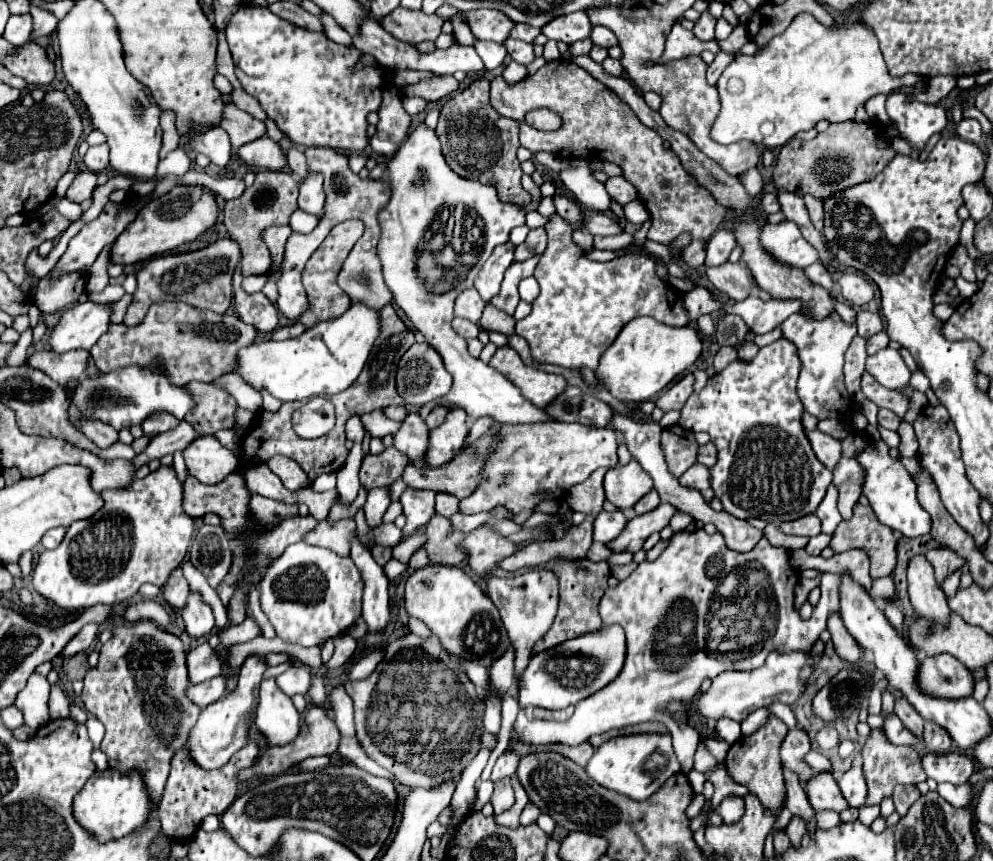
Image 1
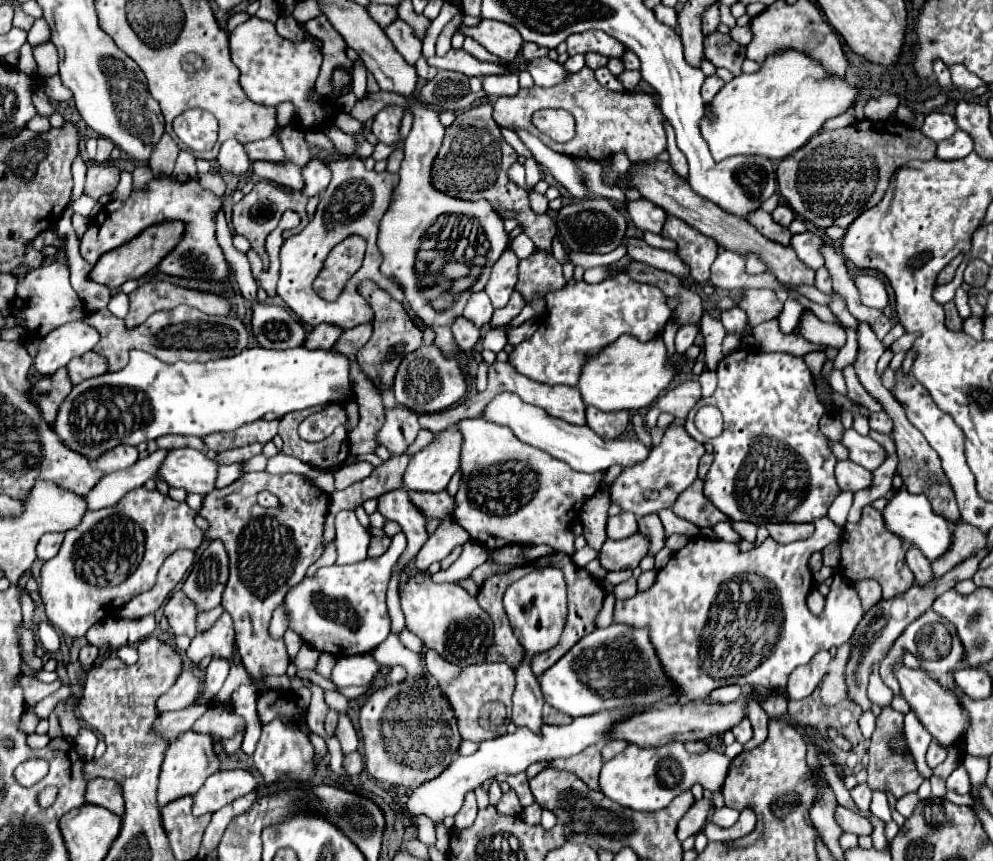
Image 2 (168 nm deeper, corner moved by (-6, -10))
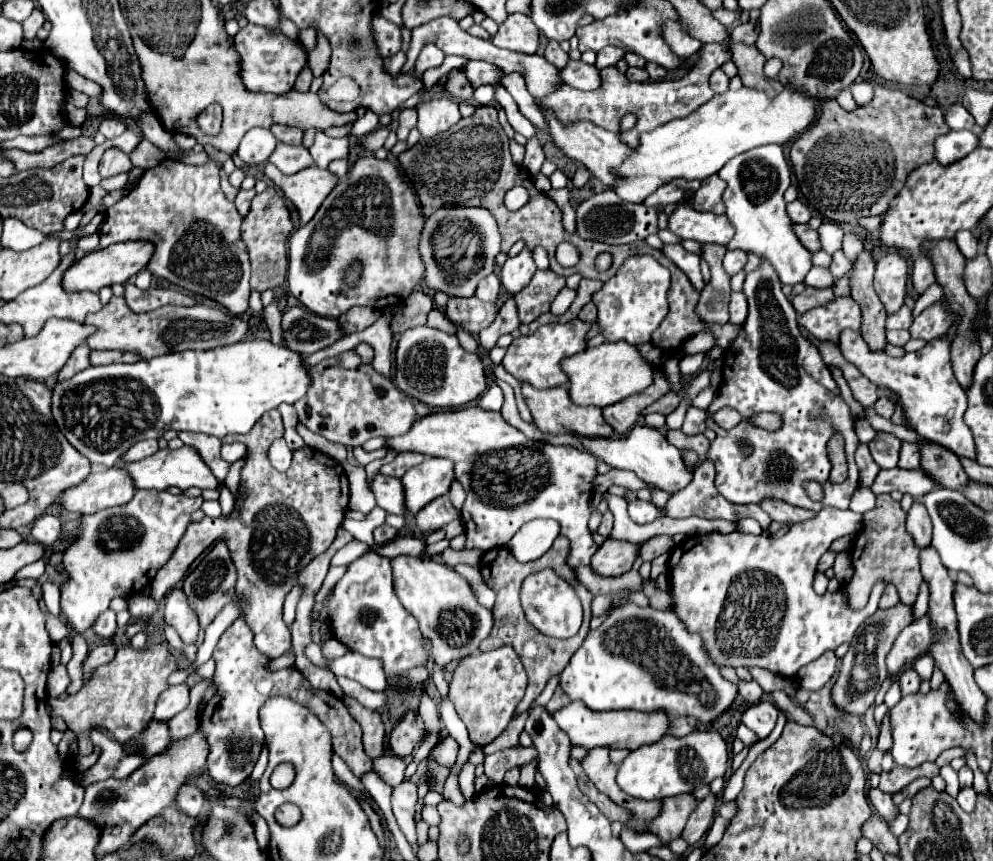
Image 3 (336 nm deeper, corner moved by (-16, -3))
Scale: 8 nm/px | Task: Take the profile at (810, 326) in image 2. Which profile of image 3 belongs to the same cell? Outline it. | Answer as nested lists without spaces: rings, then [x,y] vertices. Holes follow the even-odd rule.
[[[844,329],[844,333],[840,333],[840,351],[846,361],[854,363],[876,385],[884,385],[900,395],[906,411],[904,417],[910,421],[916,433],[952,449],[960,457],[976,461],[976,443],[972,431],[962,419],[966,411],[966,393],[952,373],[948,339],[928,341],[920,351],[892,359],[886,353],[872,353],[860,333]]]

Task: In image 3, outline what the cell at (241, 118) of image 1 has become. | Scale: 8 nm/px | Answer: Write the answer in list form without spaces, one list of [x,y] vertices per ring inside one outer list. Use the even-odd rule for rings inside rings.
[[[284,143],[276,145],[276,149],[268,161],[274,163],[286,175],[292,175],[292,173],[296,173],[304,167],[310,167],[314,163],[312,155],[306,147],[294,147],[294,145],[284,145]]]

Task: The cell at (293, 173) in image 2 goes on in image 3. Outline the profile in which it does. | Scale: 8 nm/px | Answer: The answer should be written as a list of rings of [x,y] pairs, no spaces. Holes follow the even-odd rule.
[[[266,163],[264,173],[296,205],[296,209],[300,211],[302,223],[308,223],[314,217],[314,213],[318,211],[318,207],[322,205],[322,201],[328,197],[328,193],[338,181],[330,171],[318,169],[316,165],[302,169],[294,175],[284,175],[272,163]]]

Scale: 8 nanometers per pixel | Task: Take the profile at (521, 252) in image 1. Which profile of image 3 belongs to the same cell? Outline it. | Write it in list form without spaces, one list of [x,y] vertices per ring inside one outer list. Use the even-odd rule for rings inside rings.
[[[552,269],[536,271],[528,287],[514,295],[518,305],[518,315],[522,323],[534,321],[538,315],[550,311],[550,303],[558,295],[558,291],[566,287],[566,277],[552,273]]]

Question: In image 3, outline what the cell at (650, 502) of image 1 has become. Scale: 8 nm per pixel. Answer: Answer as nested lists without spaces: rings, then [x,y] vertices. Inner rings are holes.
[[[660,535],[660,537],[652,537],[648,541],[644,541],[642,549],[640,549],[640,557],[642,561],[652,561],[662,553],[670,553],[674,549],[674,539],[668,535]]]

